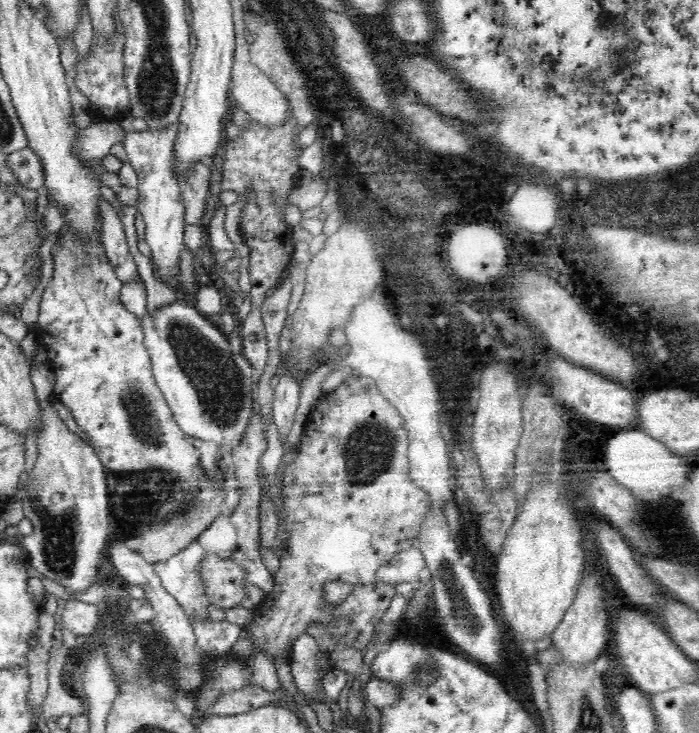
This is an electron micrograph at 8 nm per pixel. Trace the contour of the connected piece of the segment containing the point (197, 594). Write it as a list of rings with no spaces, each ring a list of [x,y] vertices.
[[[199,538],[182,548],[178,554],[155,564],[155,571],[164,589],[171,594],[185,613],[192,618],[198,616],[208,619],[209,596],[205,591],[199,568],[208,555]]]

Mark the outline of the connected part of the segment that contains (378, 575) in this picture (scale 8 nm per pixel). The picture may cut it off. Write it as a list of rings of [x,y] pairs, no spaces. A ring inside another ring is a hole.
[[[418,546],[402,549],[394,558],[376,570],[374,584],[384,583],[396,586],[402,582],[416,585],[418,574],[426,566],[425,558]]]

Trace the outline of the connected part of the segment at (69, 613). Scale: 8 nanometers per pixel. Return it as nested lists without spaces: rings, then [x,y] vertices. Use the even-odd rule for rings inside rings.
[[[67,600],[58,612],[64,628],[76,636],[91,635],[98,624],[98,606],[86,602]]]

